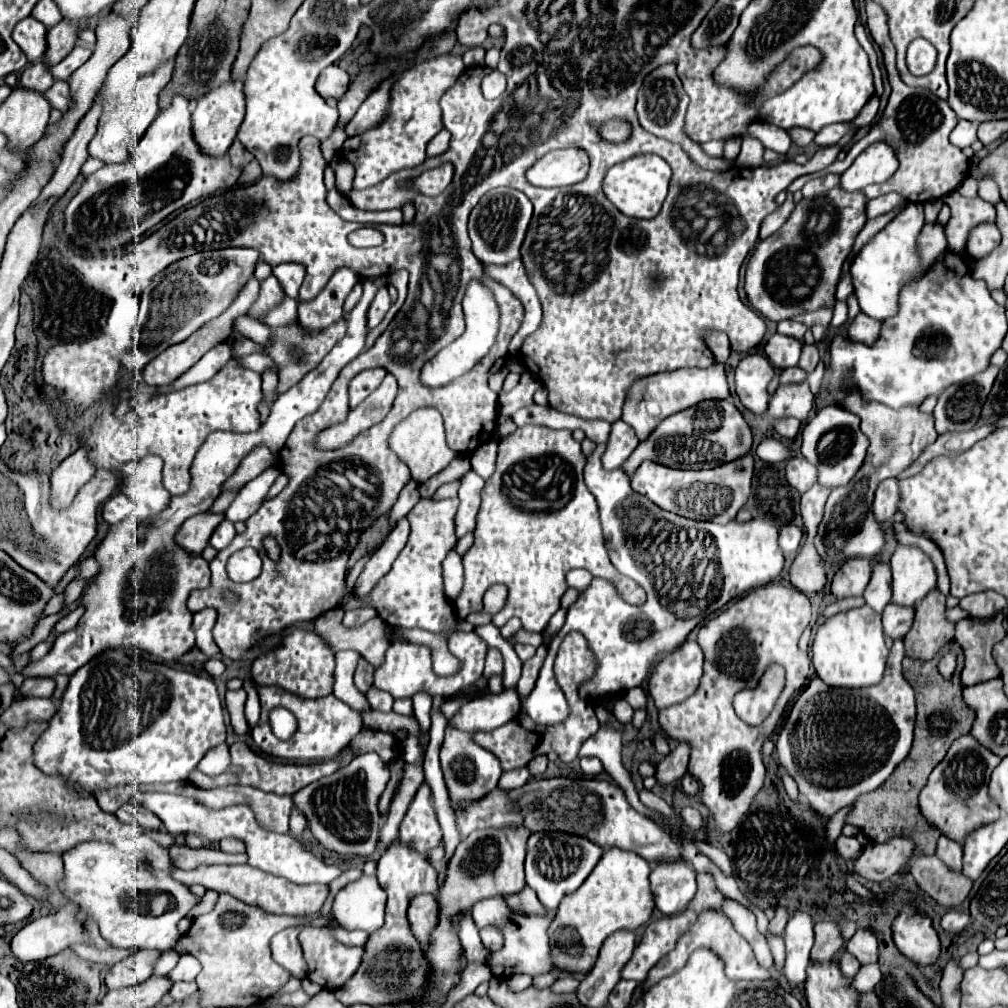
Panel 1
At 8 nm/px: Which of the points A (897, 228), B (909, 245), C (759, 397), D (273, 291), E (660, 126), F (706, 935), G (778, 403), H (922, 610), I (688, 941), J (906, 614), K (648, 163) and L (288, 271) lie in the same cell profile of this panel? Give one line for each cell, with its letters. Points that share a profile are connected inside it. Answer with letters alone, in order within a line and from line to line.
A B
C
D
E
F I
G
H
J
K
L

